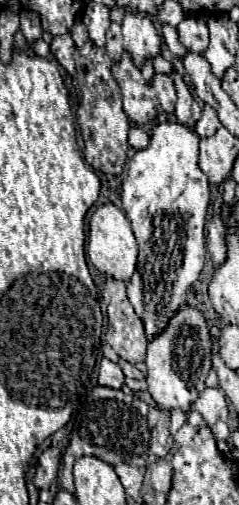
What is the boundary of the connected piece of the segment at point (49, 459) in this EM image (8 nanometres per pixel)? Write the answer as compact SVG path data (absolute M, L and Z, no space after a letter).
M45 449L39 457L39 463L37 463L37 473L35 473L35 487L37 489L49 489L49 485L57 479L57 473L59 473L59 465L61 465L61 451L59 449Z

